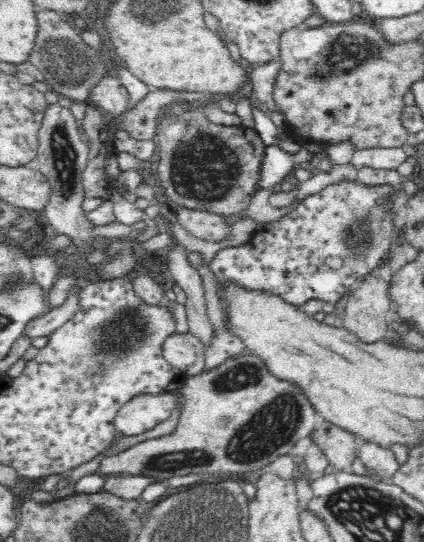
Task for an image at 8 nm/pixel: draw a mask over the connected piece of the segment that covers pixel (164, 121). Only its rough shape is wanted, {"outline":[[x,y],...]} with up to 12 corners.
{"outline":[[202,102],[161,106],[151,171],[172,205],[238,214],[266,143],[208,122]]}

